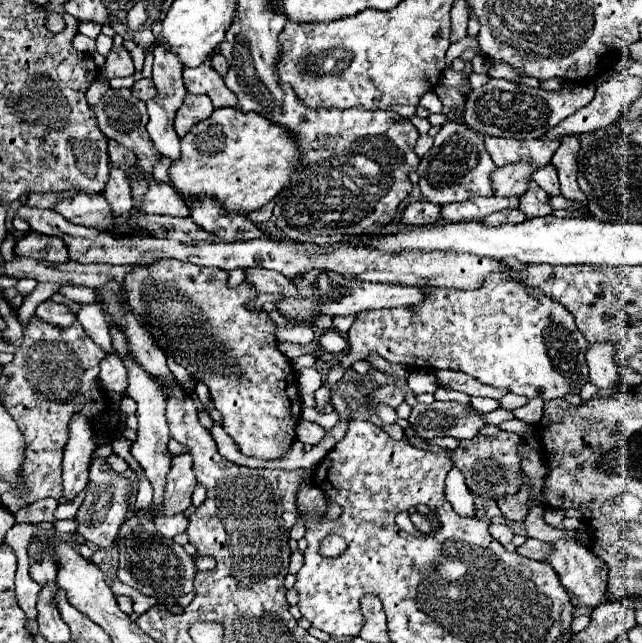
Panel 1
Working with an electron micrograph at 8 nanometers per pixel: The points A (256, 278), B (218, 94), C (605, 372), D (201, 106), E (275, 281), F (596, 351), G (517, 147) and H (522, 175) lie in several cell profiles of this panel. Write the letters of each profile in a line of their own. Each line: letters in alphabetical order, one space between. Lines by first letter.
A E
B
C F
D
G
H

